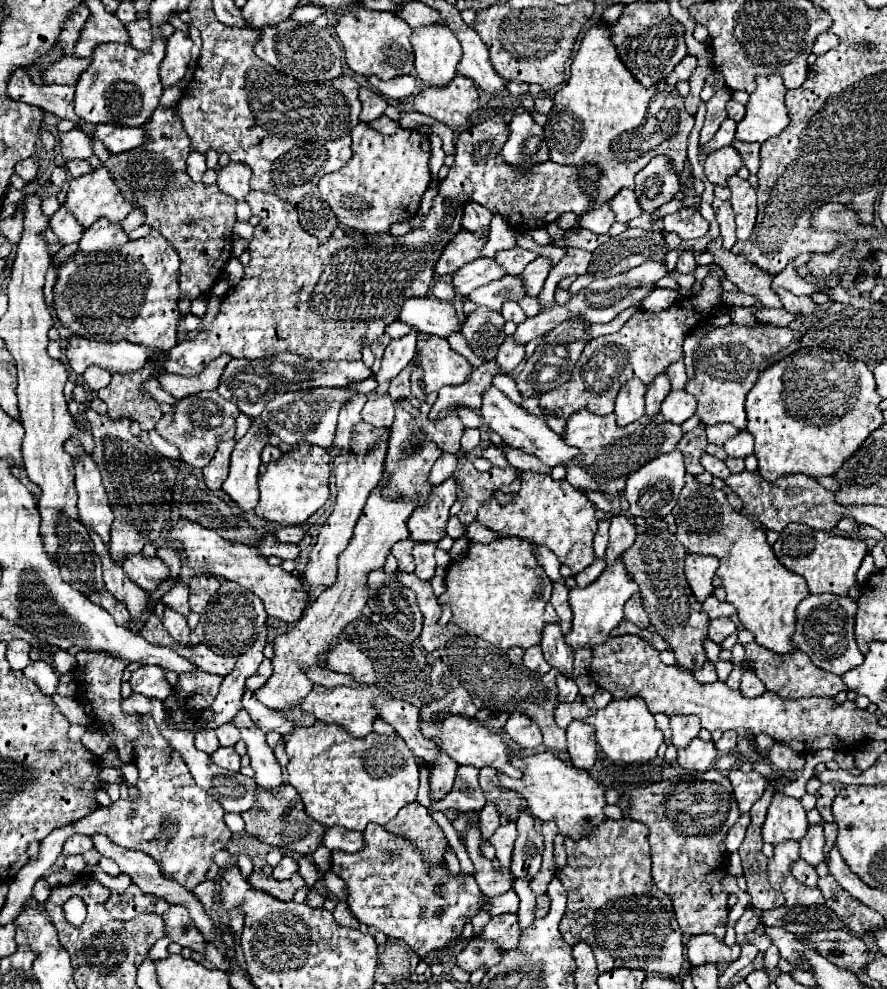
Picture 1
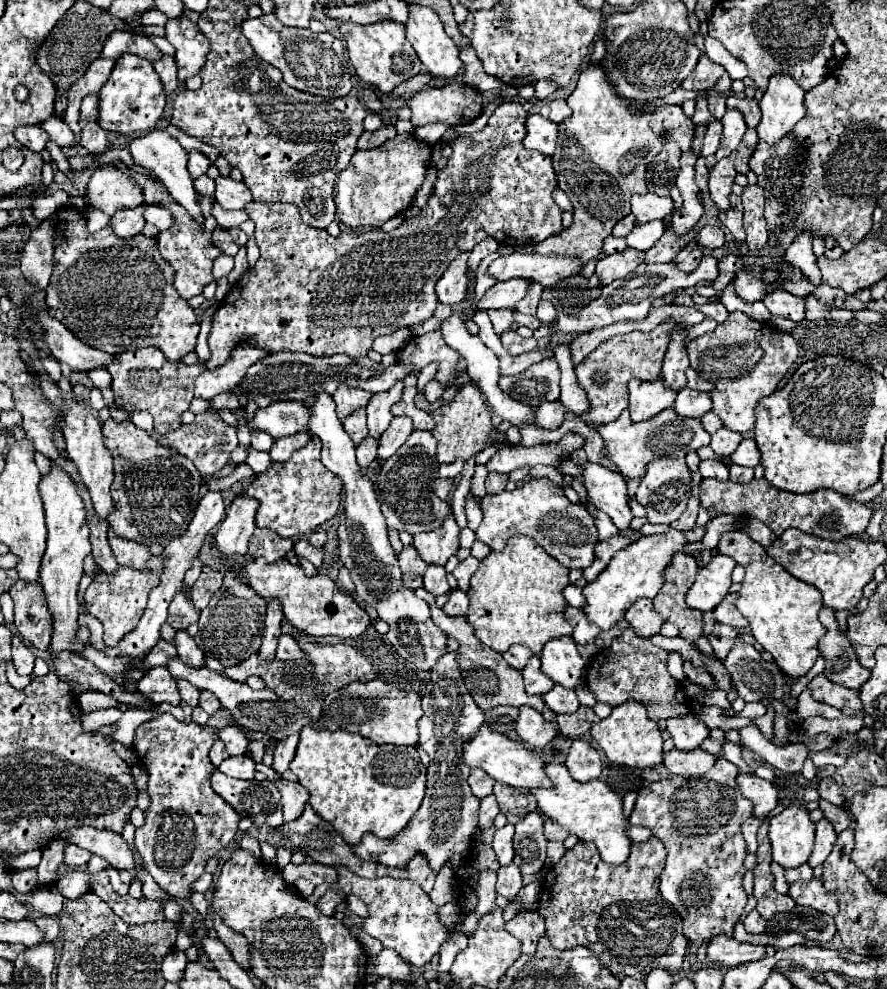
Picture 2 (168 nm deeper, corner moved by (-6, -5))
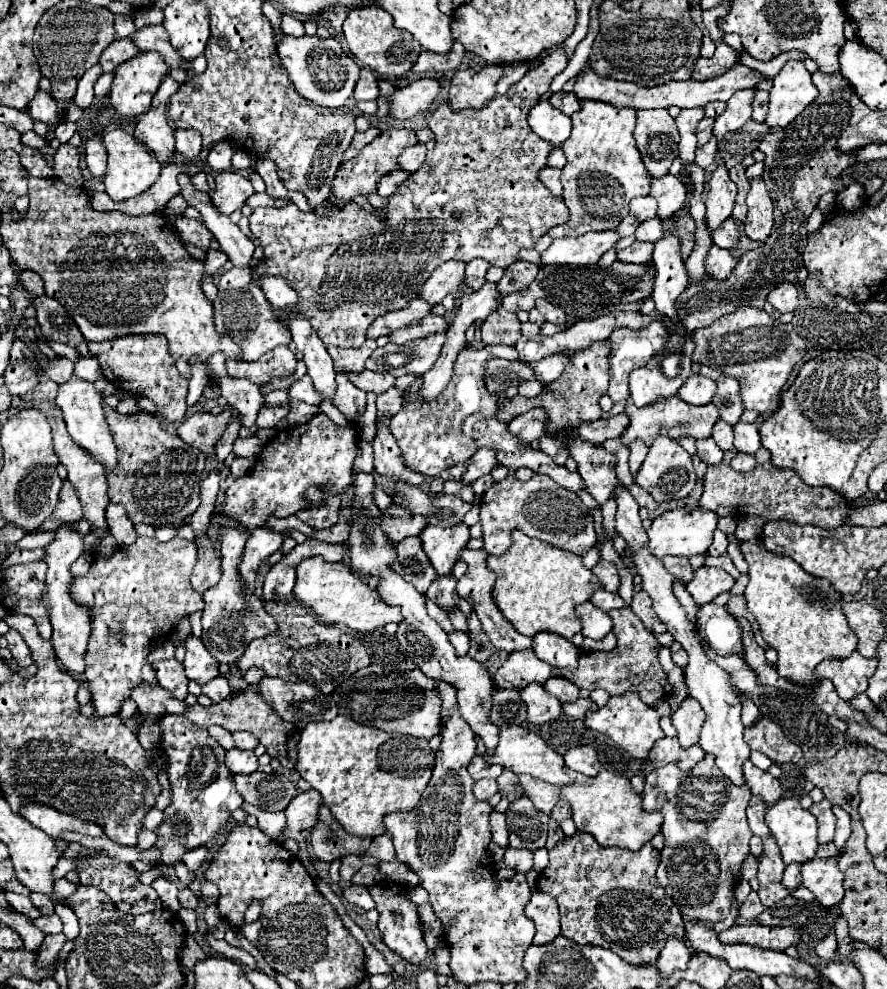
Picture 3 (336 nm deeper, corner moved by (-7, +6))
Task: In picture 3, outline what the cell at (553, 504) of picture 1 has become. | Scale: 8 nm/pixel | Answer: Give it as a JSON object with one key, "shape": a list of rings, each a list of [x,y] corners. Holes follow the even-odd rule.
{"shape":[[[534,473],[530,481],[518,481],[514,475],[508,475],[506,479],[492,483],[492,487],[482,495],[480,525],[484,549],[490,555],[502,555],[510,547],[512,529],[520,529],[530,537],[562,547],[580,557],[586,555],[598,539],[590,509],[578,499],[576,493],[560,487],[542,473]]]}

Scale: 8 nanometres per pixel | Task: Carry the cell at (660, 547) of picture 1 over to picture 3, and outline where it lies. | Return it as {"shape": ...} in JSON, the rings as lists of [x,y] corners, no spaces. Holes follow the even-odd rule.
{"shape":[[[666,557],[664,561],[664,567],[666,571],[680,583],[688,583],[692,577],[694,577],[694,569],[690,565],[690,561],[686,557]]]}

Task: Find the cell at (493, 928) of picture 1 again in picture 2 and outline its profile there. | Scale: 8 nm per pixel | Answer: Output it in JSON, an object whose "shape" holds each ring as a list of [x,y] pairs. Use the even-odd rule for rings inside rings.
{"shape":[[[531,910],[531,912],[521,912],[513,920],[509,920],[505,924],[505,930],[521,940],[523,954],[535,954],[537,942],[545,936],[545,922],[535,910]]]}

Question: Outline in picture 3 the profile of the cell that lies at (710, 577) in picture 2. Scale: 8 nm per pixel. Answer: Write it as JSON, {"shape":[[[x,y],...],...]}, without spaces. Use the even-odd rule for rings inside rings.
{"shape":[[[700,567],[694,571],[694,579],[686,585],[686,591],[692,595],[692,599],[698,605],[710,603],[720,593],[730,591],[734,585],[734,579],[718,567]]]}

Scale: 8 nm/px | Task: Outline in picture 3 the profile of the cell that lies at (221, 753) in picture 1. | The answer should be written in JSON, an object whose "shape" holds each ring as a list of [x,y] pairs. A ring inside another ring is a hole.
{"shape":[[[230,749],[226,753],[226,767],[232,773],[254,773],[258,769],[258,757],[254,755],[254,751],[242,751],[242,749]]]}

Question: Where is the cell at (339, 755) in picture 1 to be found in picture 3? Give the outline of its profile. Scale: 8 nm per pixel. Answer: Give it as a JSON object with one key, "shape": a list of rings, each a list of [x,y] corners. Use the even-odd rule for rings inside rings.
{"shape":[[[338,715],[332,721],[312,721],[308,723],[298,741],[298,761],[296,771],[322,795],[322,803],[330,807],[340,825],[358,837],[378,837],[382,835],[382,817],[394,811],[414,809],[420,801],[434,767],[434,751],[428,747],[426,739],[414,739],[400,733],[384,733],[376,727],[364,727],[352,719]]]}

